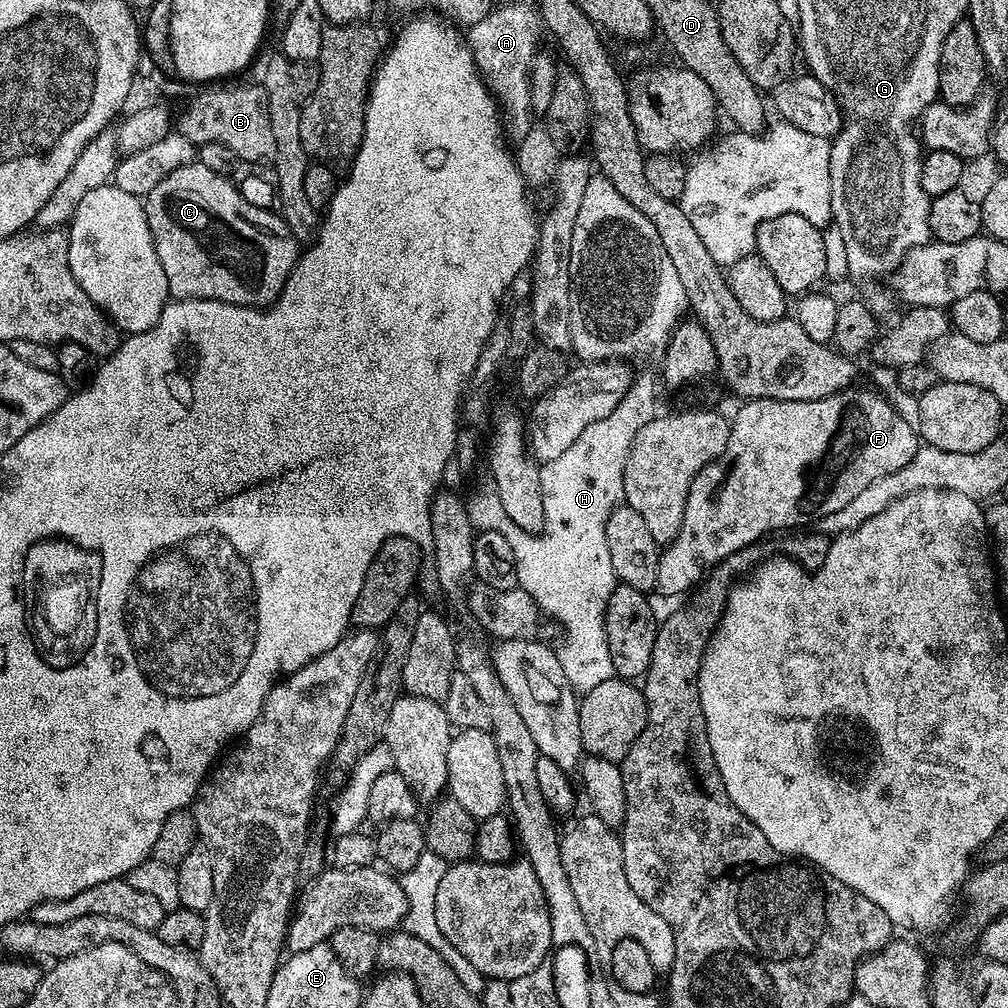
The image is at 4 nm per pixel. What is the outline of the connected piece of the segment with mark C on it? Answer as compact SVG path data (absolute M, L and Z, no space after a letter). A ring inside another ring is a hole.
M198 162L179 167L172 171L150 190L148 196L143 197L144 213L146 222L150 226L150 234L154 242L154 250L158 254L158 262L162 262L162 270L166 274L166 286L169 297L178 300L214 300L218 304L241 304L247 298L244 288L240 282L236 282L226 270L218 266L204 266L204 248L200 242L206 236L216 236L218 234L228 234L232 236L232 228L238 230L246 238L254 238L260 242L260 246L267 252L268 266L264 278L264 296L279 297L279 291L288 280L293 266L299 259L300 244L289 227L286 226L283 217L273 209L253 206L242 198L236 186L227 176L215 174L212 170L202 166Z

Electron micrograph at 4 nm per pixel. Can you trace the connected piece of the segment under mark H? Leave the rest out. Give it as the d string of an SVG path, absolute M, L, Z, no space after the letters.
M652 376L633 379L627 394L606 418L586 426L582 434L558 458L547 461L539 469L542 490L544 526L539 534L533 534L518 526L508 528L504 524L501 534L509 539L516 559L519 587L530 596L545 617L557 620L564 627L564 649L558 655L562 662L562 674L577 693L585 694L614 676L610 649L604 629L604 611L607 600L618 583L614 566L610 566L610 550L606 550L606 518L624 500L624 467L634 442L634 434L658 415L656 408L656 380Z

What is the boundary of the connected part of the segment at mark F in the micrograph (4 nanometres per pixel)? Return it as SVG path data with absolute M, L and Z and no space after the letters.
M853 386L843 388L841 392L830 394L826 398L818 398L810 402L801 400L749 400L741 403L740 409L733 415L730 420L728 430L728 441L722 453L717 460L711 460L704 465L696 477L690 481L690 490L686 498L682 522L678 534L672 539L671 544L667 545L661 551L660 561L656 567L656 587L657 593L661 592L664 596L680 596L683 592L688 592L704 576L704 568L700 564L716 564L719 560L724 560L727 556L732 556L735 552L743 550L747 544L755 542L759 536L764 536L767 532L779 533L781 530L796 530L801 526L811 525L813 522L820 521L824 515L832 514L834 511L842 510L848 502L854 500L859 493L874 478L888 475L891 472L898 471L899 468L905 467L908 460L915 454L918 447L918 432L911 423L908 424L892 409L892 404L888 400L883 400L876 392L871 392L868 388Z

